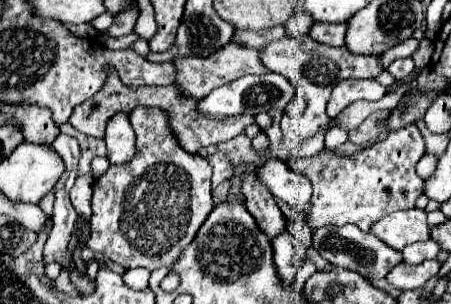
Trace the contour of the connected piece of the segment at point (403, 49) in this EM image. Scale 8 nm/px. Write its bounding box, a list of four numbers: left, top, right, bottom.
[382,37,418,69]

